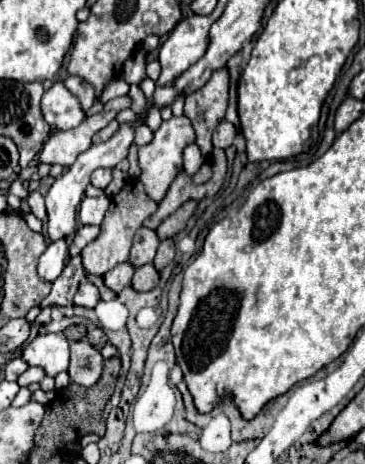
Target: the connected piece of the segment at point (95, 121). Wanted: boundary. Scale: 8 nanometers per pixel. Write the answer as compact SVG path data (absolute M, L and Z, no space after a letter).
M129 94L109 100L101 112L85 118L77 128L55 132L53 136L49 136L49 140L41 150L41 162L71 166L77 160L77 156L91 146L93 134L105 128L121 110L129 106L131 106Z

